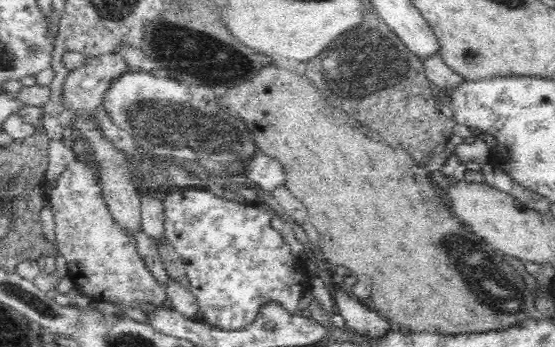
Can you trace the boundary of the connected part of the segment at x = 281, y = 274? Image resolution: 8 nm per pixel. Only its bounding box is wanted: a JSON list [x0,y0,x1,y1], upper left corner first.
[163,188,314,331]

